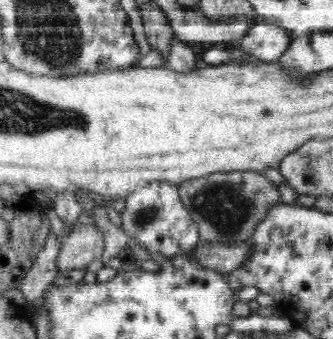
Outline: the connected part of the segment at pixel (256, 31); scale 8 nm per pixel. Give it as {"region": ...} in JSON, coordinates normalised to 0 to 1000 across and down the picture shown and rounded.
{"region":[[[772,59],[709,127],[784,183],[823,183],[853,159],[874,118],[853,83]]]}

